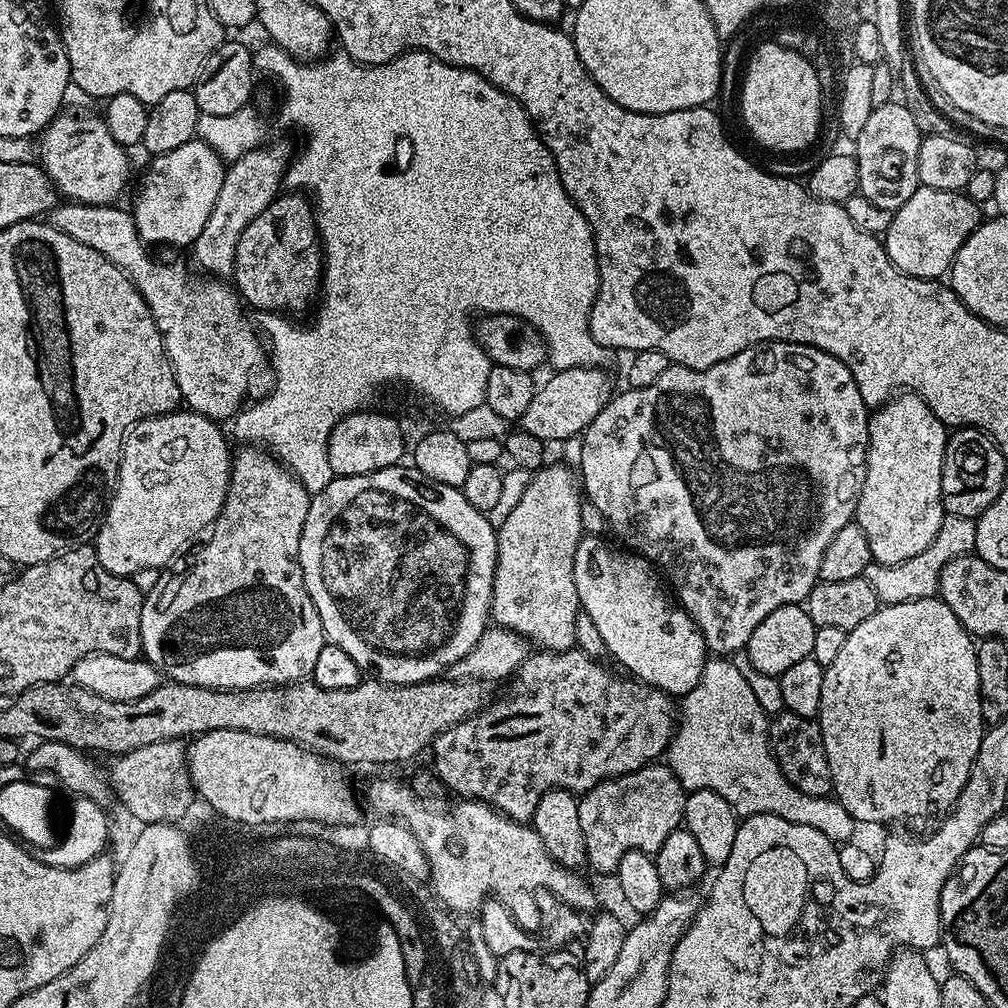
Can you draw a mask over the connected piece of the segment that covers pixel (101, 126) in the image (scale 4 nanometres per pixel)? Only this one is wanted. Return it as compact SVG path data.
M61 114L48 124L39 140L38 163L61 197L78 204L116 204L119 201L132 168L128 161L130 152L114 140L99 115Z

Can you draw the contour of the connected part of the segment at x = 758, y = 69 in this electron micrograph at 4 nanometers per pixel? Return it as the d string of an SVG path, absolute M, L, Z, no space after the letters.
M775 42L757 46L744 72L744 85L740 88L740 112L744 115L745 126L762 147L773 148L776 152L800 152L810 147L820 132L820 99L822 93L816 69L805 56L799 56L794 50Z

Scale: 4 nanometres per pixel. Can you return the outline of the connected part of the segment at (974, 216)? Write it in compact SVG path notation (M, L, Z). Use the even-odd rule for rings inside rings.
M923 186L914 190L906 202L892 213L892 221L883 233L882 243L890 262L908 276L923 280L940 280L951 269L954 258L982 222L981 205L964 192L947 192Z

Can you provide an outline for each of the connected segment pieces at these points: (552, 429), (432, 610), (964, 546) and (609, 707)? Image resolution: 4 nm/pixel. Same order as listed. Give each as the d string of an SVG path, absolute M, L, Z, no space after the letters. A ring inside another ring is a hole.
M600 366L591 368L562 368L553 371L552 377L545 384L537 387L534 398L530 398L530 406L526 406L526 414L518 421L519 431L534 434L534 438L545 442L557 440L563 442L571 436L580 436L584 429L598 418L600 411L608 405L614 389L610 381L604 377L605 369Z
M411 466L383 468L370 474L333 478L326 490L315 493L309 499L306 522L302 526L302 538L298 546L306 590L318 610L318 618L322 618L325 641L346 650L346 654L350 654L350 658L358 662L361 673L384 684L423 684L426 680L435 680L441 674L447 673L448 668L458 662L458 658L474 650L482 634L490 627L497 529L488 520L491 519L485 513L479 512L474 506L470 506L470 502L466 502L461 489L427 480L419 470Z
M945 515L934 542L930 542L930 546L926 546L926 550L922 550L922 554L914 554L914 558L906 558L906 562L898 562L897 564L873 562L866 566L863 577L866 582L870 582L877 601L881 605L901 604L911 600L930 600L940 591L942 566L946 566L946 562L950 562L954 558L967 556L975 551L975 520Z
M575 646L569 648L567 652L533 651L522 662L522 666L518 666L518 670L512 673L510 677L512 689L509 690L508 696L502 697L501 700L493 699L473 716L450 726L432 741L430 753L432 752L433 766L431 767L434 769L436 779L445 789L449 788L450 791L457 792L455 794L457 797L466 800L481 800L483 804L488 804L496 811L504 813L510 820L528 822L531 821L534 810L538 806L538 798L542 798L542 794L546 794L551 788L565 788L570 793L583 794L604 780L625 776L627 772L637 772L645 764L659 761L667 753L668 744L673 738L678 723L678 712L674 707L673 697L666 692L659 692L656 688L649 688L648 685L641 684L632 678L615 680L600 663L599 659L586 655Z

